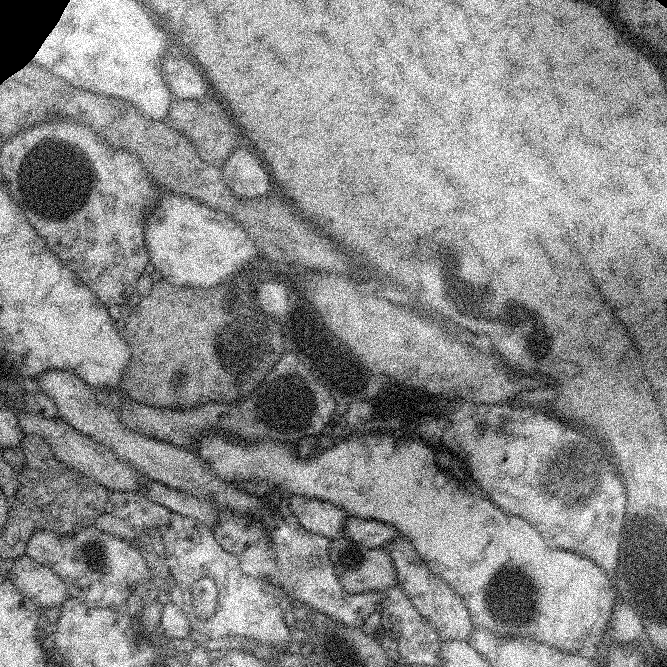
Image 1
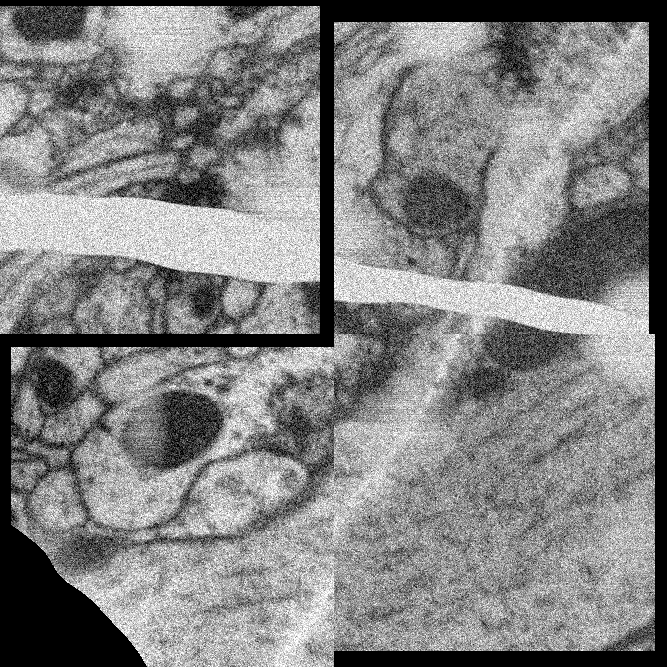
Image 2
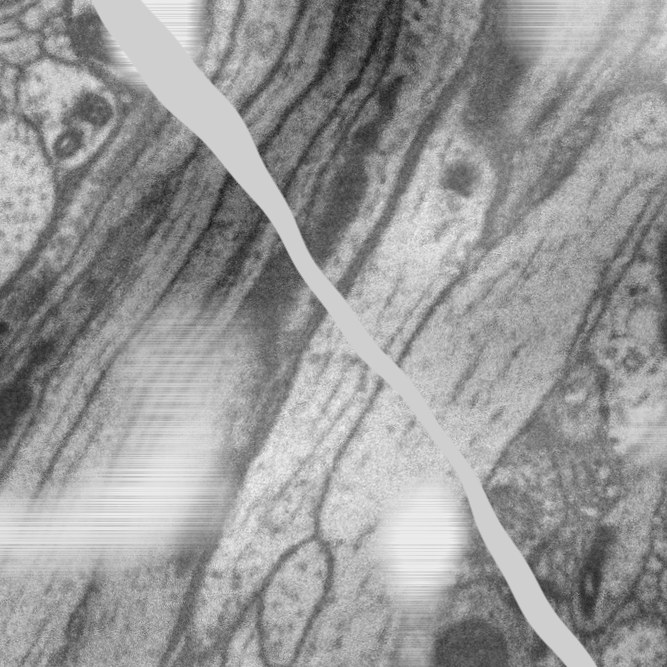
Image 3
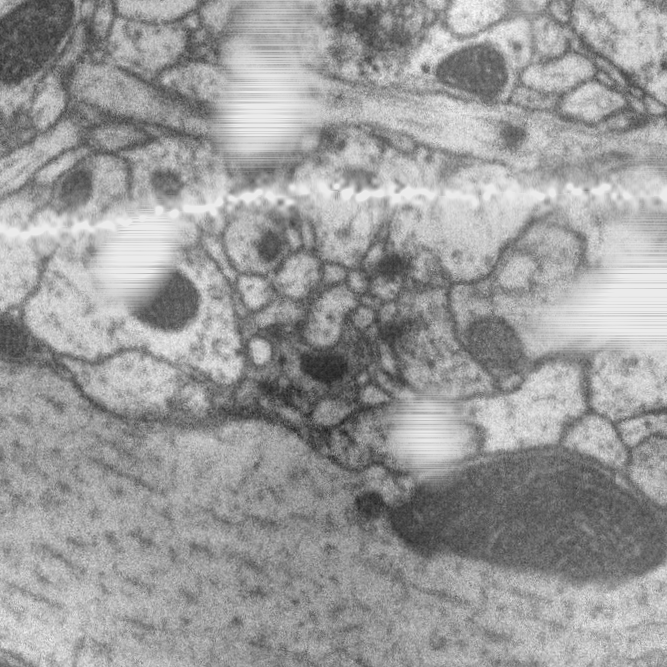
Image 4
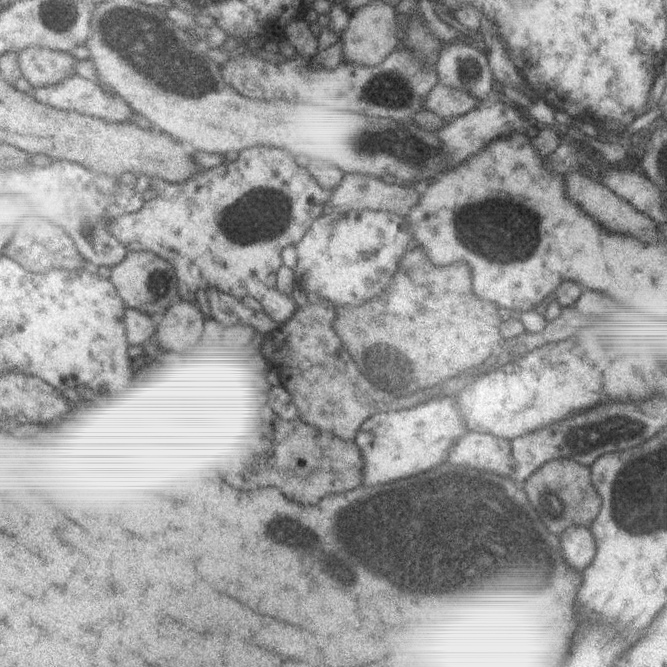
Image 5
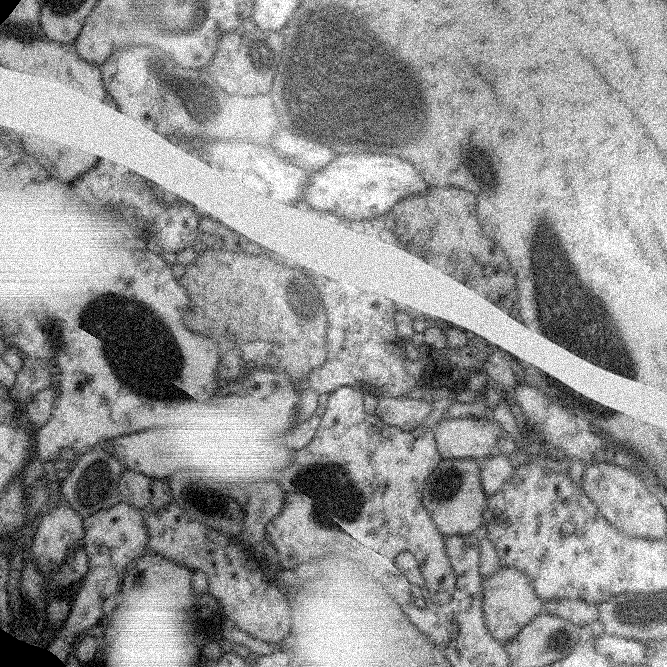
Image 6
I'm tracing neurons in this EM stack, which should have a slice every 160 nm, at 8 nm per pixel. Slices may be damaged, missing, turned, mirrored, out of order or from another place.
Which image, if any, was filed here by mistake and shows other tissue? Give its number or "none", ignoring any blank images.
3

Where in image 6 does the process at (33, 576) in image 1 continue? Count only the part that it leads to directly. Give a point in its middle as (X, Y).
(156, 585)

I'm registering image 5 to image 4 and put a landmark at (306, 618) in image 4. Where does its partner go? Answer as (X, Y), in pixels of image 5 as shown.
(212, 645)

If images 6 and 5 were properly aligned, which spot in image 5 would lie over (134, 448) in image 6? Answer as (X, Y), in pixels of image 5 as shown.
(455, 141)

